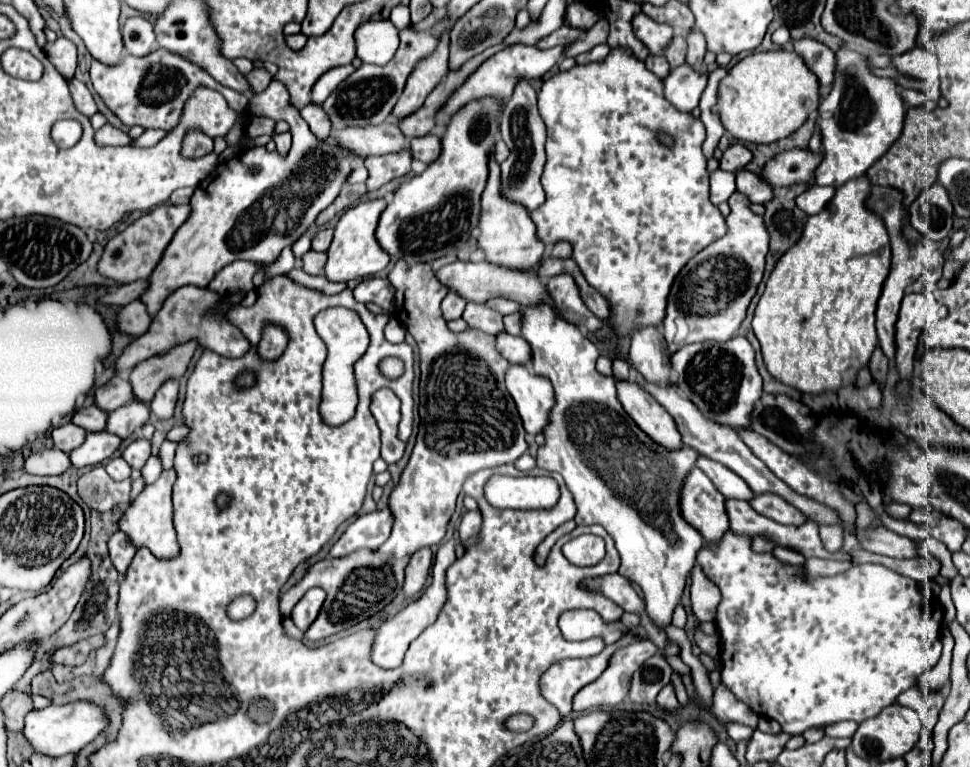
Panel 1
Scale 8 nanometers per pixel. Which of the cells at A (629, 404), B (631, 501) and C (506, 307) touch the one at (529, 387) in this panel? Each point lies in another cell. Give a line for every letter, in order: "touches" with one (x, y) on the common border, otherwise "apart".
A: apart
B: touches (553, 393)
C: apart

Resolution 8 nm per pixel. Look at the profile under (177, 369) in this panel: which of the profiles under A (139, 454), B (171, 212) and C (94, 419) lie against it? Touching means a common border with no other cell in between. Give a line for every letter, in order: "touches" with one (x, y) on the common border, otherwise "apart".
A: apart
B: apart
C: apart

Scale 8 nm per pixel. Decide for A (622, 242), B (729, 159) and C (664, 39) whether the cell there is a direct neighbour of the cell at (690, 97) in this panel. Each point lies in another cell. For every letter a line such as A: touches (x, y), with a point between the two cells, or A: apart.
A: touches (671, 102)
B: apart
C: apart

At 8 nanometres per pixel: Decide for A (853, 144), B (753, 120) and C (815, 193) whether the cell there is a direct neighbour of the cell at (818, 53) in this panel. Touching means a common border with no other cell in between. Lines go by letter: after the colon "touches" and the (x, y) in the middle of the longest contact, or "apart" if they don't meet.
A: touches (833, 75)
B: touches (810, 69)
C: apart

